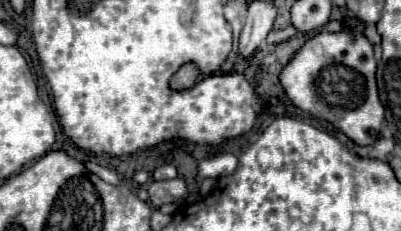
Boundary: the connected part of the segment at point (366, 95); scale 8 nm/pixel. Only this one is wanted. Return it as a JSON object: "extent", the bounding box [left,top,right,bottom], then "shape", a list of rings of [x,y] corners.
{"extent":[280,19,384,145],"shape":[[[344,19],[352,31],[328,33],[322,31],[306,41],[306,45],[294,55],[294,61],[286,65],[280,75],[282,87],[290,101],[340,129],[356,145],[370,145],[378,139],[384,121],[384,107],[376,89],[376,59],[370,41],[362,35],[362,21]]]}

